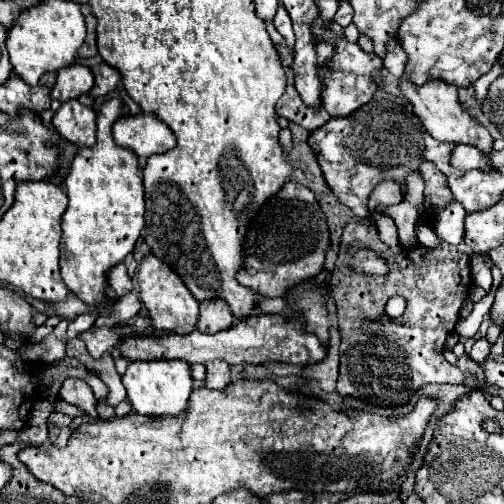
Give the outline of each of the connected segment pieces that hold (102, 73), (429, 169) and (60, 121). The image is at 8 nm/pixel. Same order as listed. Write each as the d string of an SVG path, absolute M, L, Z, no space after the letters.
M100 63L100 65L94 65L92 67L92 73L94 73L94 87L90 91L90 97L98 99L98 97L104 97L108 95L110 91L114 91L114 87L120 83L120 73L106 65L106 63Z
M422 163L420 173L422 173L424 181L426 181L426 191L424 191L424 207L426 207L426 211L430 211L430 207L432 207L438 213L450 201L454 201L450 189L446 185L446 177L432 163Z
M78 99L62 103L52 123L64 139L78 147L92 147L96 143L96 113Z

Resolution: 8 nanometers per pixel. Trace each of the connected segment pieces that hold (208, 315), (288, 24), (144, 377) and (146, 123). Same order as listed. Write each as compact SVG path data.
M204 301L200 303L200 331L224 331L234 325L232 311L224 301Z
M282 5L278 7L278 13L276 13L276 17L274 17L274 27L276 27L278 33L284 37L288 49L294 51L294 31L292 31L292 21L290 21L290 17L288 17L288 13L286 13L286 9L284 9Z
M130 361L122 383L134 411L146 417L184 413L192 393L192 375L186 361Z
M124 115L114 123L114 141L136 153L138 157L150 157L166 153L176 147L174 133L168 125L154 115Z

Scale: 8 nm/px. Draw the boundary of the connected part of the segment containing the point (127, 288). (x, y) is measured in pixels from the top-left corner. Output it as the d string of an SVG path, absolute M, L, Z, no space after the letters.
M118 263L114 265L108 275L106 275L106 281L108 281L108 287L116 293L116 295L126 295L132 291L132 281L126 273L126 265L124 263Z

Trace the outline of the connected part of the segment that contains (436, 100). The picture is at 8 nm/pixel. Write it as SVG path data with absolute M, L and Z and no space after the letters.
M402 79L400 89L402 89L404 97L410 101L416 117L420 117L422 125L426 127L426 131L434 139L438 139L442 143L466 143L466 145L480 149L482 153L492 151L492 135L488 133L488 129L484 125L480 125L470 113L466 113L462 109L460 101L458 101L458 89L456 87L452 87L444 81L428 81L426 85L416 87L408 79Z

